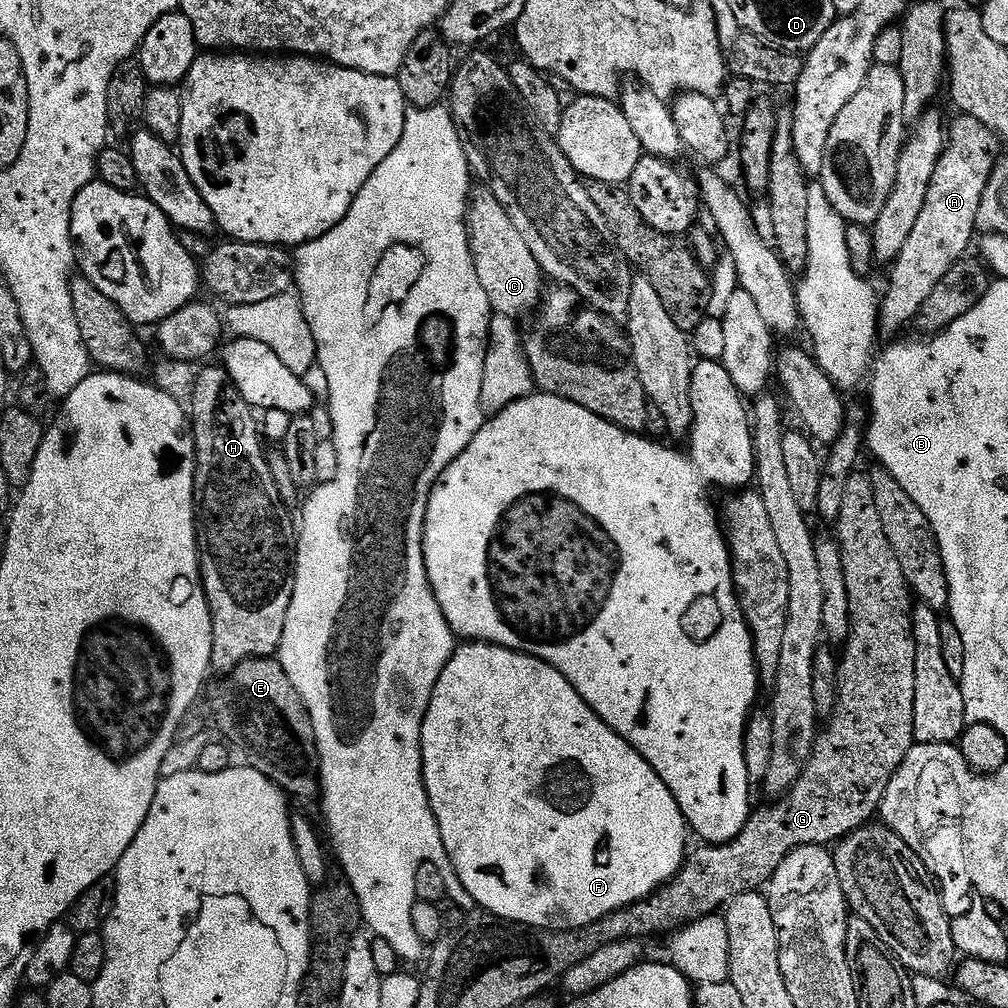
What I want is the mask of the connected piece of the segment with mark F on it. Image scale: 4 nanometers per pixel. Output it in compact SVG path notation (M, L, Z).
M464 642L457 647L436 683L430 706L426 710L423 758L428 800L432 803L432 813L440 827L440 837L444 849L448 851L449 860L479 907L485 908L484 912L497 920L507 920L528 929L573 932L644 900L657 888L664 887L684 867L686 821L666 782L662 782L648 759L634 745L623 740L614 729L606 726L606 722L602 722L582 694L578 694L578 690L574 690L574 686L570 686L568 679L558 674L554 666L527 656L525 652L479 642Z

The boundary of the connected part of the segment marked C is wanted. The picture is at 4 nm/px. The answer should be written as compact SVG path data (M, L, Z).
M480 186L473 191L468 205L467 222L468 241L472 255L476 258L478 282L482 282L486 298L490 298L493 313L513 318L520 318L523 312L531 313L545 295L546 277L530 246L526 246L514 222L510 222L510 214L506 214L502 202L498 202L498 198L494 198L487 187Z

